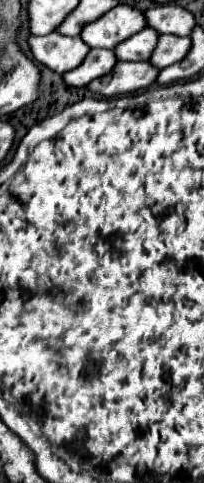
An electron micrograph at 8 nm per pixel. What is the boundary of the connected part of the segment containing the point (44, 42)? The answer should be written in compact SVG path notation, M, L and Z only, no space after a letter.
M49 33L43 37L31 35L27 45L35 61L59 75L75 69L89 51L89 47L79 37L63 37L59 33Z

